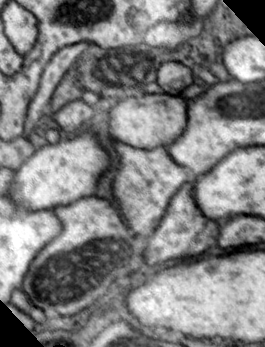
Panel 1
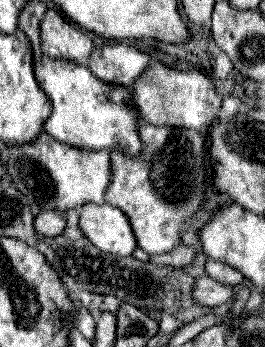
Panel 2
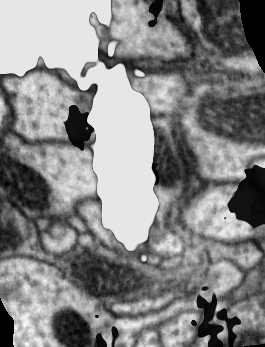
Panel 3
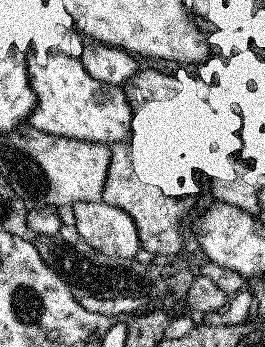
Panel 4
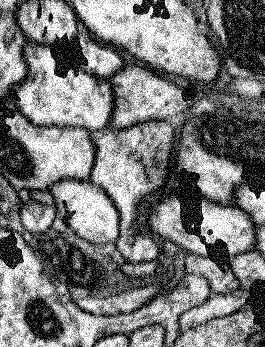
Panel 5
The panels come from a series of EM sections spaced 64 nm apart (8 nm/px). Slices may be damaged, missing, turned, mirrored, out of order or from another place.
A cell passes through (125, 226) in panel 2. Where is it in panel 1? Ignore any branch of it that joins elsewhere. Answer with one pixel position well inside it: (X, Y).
(147, 122)

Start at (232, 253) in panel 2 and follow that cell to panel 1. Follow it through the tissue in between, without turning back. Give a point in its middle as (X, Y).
(60, 173)

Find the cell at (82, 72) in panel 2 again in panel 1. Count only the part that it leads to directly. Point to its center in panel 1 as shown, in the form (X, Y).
(255, 180)

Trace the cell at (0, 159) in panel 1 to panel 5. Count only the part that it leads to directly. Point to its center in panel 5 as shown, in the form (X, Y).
(221, 278)

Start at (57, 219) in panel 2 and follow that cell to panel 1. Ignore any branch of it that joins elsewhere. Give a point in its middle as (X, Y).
(172, 78)

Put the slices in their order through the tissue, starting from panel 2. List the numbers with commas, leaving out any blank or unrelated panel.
2, 4, 3, 5, 1

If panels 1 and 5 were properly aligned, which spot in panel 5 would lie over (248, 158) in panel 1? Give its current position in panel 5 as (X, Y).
(37, 105)

